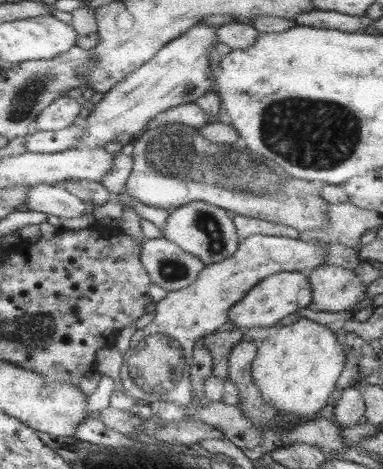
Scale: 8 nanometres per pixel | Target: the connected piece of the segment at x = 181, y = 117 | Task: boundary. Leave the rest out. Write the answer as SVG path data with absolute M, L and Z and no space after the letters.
M194 102L179 104L160 112L152 120L149 120L146 128L152 130L161 126L172 126L180 123L196 129L208 122L211 122L209 114Z

